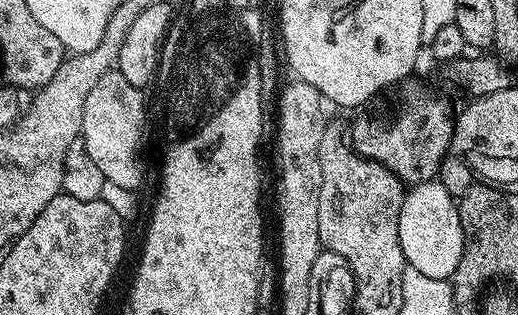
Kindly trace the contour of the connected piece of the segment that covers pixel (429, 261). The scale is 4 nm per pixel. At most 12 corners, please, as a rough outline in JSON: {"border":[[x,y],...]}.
{"border":[[436,179],[407,188],[407,266],[453,278],[464,251],[458,201]]}

